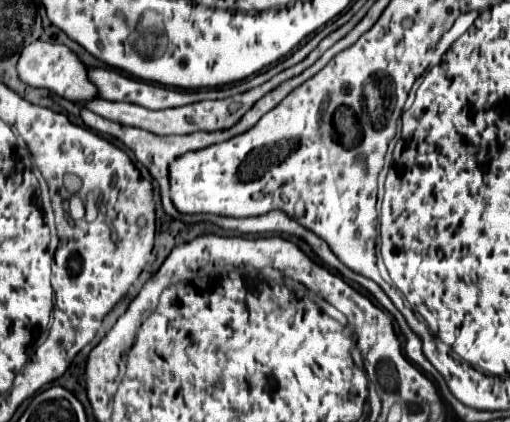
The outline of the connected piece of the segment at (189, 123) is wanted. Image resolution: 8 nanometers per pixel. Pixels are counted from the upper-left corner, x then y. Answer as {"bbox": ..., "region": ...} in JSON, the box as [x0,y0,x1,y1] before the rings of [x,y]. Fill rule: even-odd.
{"bbox":[85,17,359,135],"region":[[[353,17],[347,25],[339,27],[337,31],[333,31],[331,35],[327,35],[319,47],[307,57],[303,59],[301,63],[281,71],[279,75],[275,75],[271,81],[251,89],[251,91],[245,91],[245,93],[239,93],[239,95],[233,95],[233,97],[227,97],[227,99],[221,99],[221,101],[203,101],[203,103],[193,103],[193,105],[187,105],[187,107],[175,107],[175,109],[163,109],[163,111],[151,111],[151,109],[145,109],[145,107],[139,107],[139,105],[131,105],[131,103],[111,103],[111,101],[105,101],[105,99],[93,99],[91,103],[87,103],[85,107],[91,109],[93,113],[99,113],[111,121],[117,121],[121,125],[135,125],[139,129],[147,129],[155,135],[189,135],[189,133],[197,133],[197,131],[223,131],[223,129],[231,129],[263,95],[267,95],[269,91],[273,91],[275,87],[279,87],[283,81],[295,77],[295,75],[301,75],[307,67],[311,67],[329,47],[333,47],[339,39],[343,39],[355,25],[359,23],[359,17]]]}

